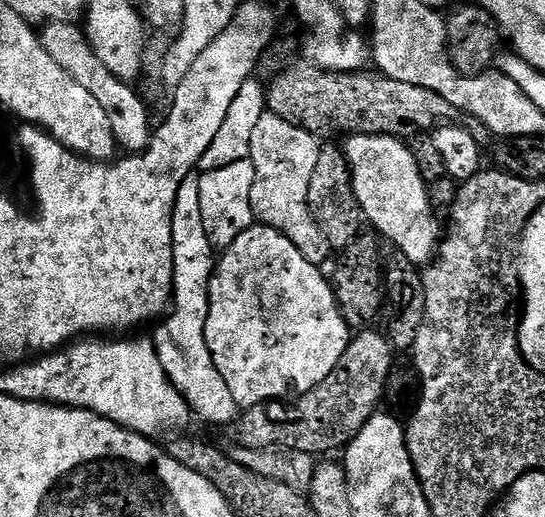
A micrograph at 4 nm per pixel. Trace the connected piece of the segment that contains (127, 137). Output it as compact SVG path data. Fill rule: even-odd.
M52 22L46 27L47 31L42 31L41 37L47 47L49 56L85 88L85 92L90 92L97 99L97 104L105 108L105 116L109 116L109 124L113 128L113 136L120 147L123 146L128 155L135 156L147 149L151 144L153 133L153 121L143 104L143 98L134 89L136 88L130 82L122 82L105 64L101 64L101 56L93 52L90 40L87 39L84 27L70 22Z

